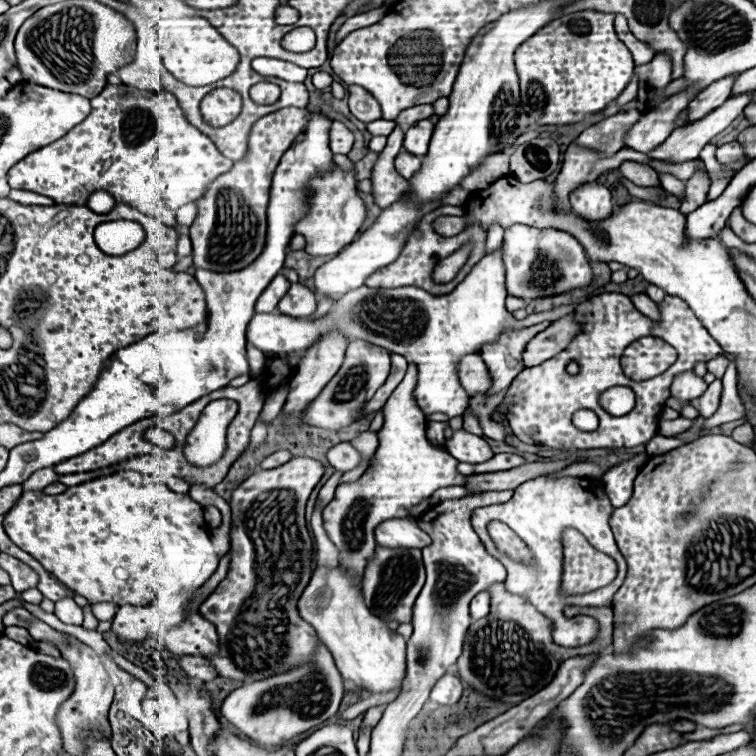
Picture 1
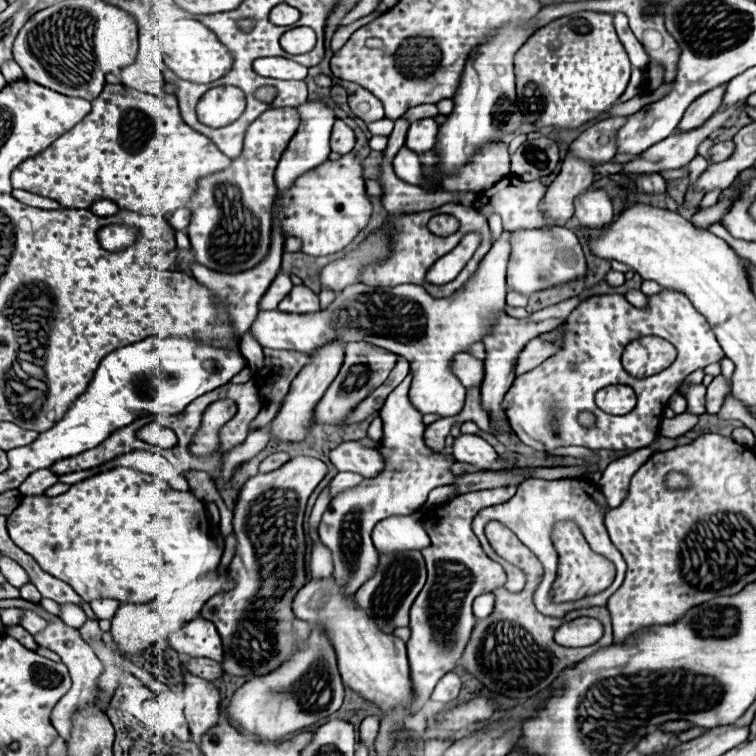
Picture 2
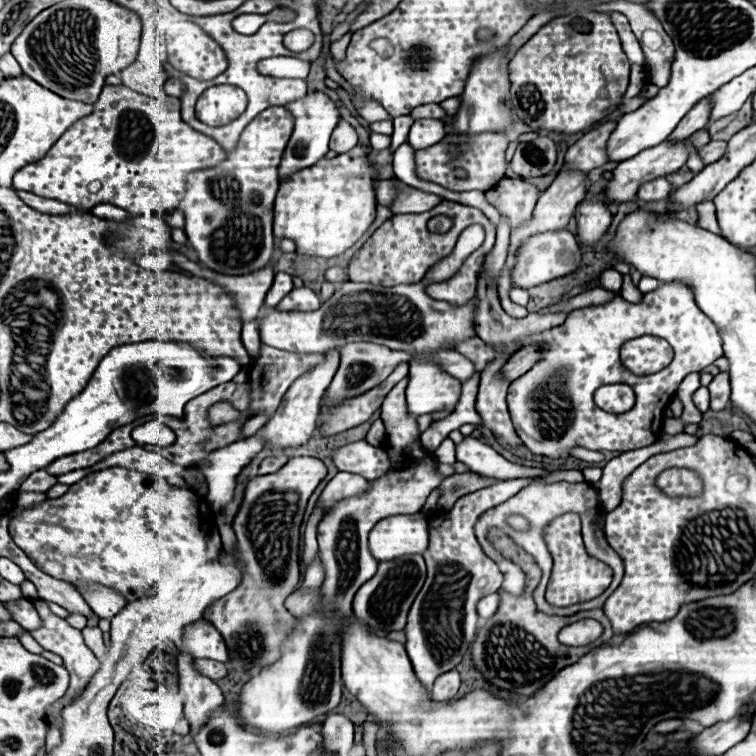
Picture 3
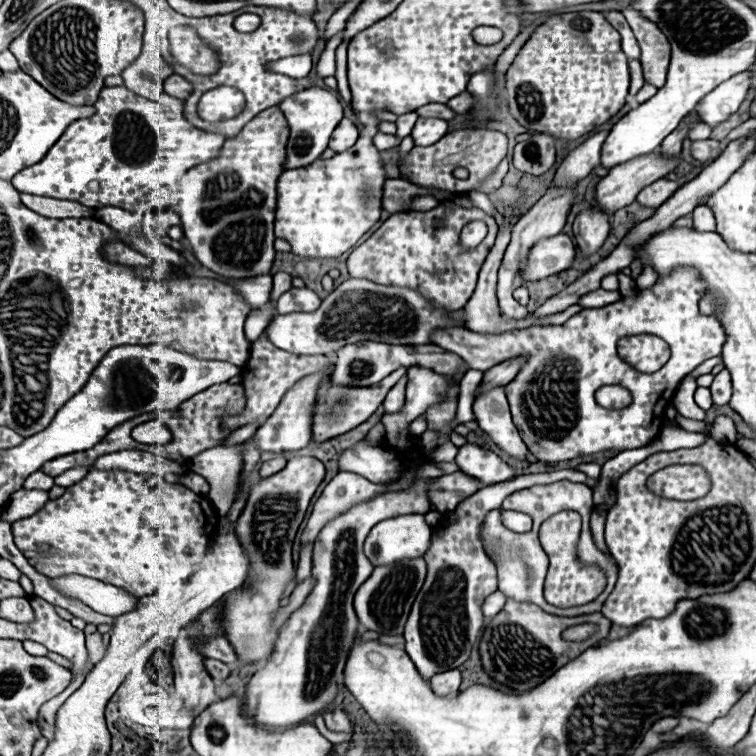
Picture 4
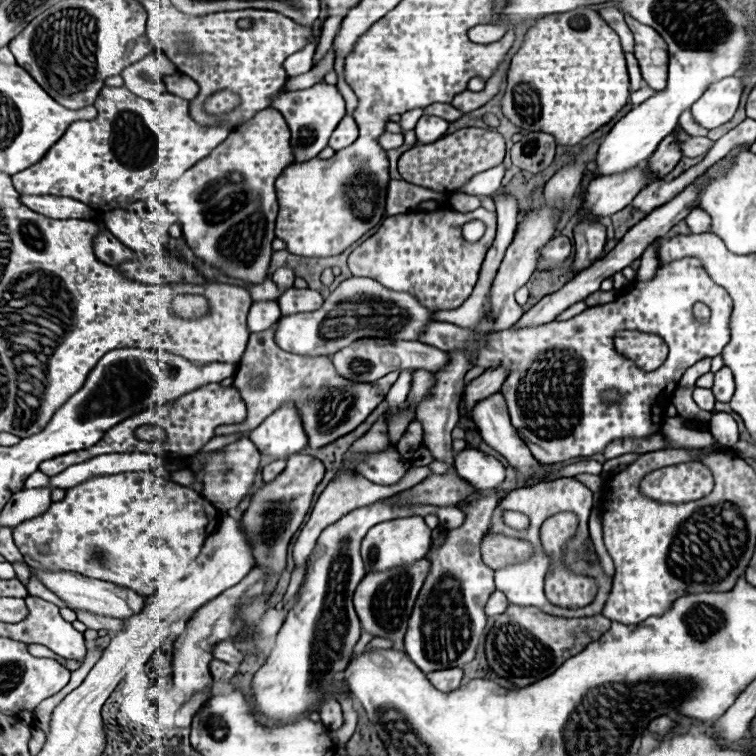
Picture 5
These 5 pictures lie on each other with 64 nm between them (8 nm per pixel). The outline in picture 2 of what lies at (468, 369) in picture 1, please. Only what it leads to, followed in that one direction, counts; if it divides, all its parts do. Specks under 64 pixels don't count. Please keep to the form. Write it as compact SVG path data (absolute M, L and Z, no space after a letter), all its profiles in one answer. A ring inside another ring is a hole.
M466 352L456 354L452 358L452 372L458 376L458 380L470 388L470 386L480 386L482 378L484 378L484 366L480 360L476 360L474 356L468 356Z

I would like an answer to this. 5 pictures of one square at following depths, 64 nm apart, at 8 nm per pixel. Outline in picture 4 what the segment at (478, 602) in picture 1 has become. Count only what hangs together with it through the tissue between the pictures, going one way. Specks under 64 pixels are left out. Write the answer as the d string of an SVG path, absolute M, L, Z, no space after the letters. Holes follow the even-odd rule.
M496 590L496 592L490 594L490 596L486 598L486 602L482 604L482 612L484 612L486 618L494 618L494 616L504 608L504 604L506 604L506 596Z

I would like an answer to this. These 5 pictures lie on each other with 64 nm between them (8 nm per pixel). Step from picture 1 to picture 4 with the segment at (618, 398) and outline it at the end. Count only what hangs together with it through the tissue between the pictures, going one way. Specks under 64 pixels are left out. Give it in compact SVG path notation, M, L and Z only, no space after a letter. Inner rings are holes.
M602 386L596 392L596 402L604 408L626 408L630 404L630 392L622 386Z

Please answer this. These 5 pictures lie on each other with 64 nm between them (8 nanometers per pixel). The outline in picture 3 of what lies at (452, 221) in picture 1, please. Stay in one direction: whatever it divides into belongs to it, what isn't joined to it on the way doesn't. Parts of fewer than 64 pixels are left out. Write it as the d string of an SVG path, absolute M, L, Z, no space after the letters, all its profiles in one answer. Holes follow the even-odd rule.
M436 216L428 222L428 228L432 232L448 232L448 228L452 228L452 220L448 220L446 216Z

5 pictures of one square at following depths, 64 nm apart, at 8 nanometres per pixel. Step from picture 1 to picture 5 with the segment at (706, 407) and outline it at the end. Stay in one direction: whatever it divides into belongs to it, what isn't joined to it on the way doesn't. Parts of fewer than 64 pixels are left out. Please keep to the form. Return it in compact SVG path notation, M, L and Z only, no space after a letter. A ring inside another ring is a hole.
M722 366L716 372L712 392L714 392L718 402L728 402L732 398L732 394L734 394L734 380L732 380L732 372L730 372L728 366Z

